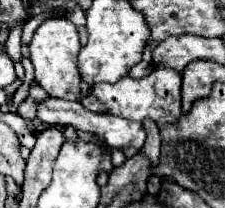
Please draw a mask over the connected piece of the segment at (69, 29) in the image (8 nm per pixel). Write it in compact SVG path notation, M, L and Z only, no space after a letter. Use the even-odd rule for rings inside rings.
M67 17L45 19L43 25L37 27L37 31L29 43L29 59L35 67L35 81L51 97L59 97L59 99L67 99L67 101L81 101L81 105L85 109L99 113L101 103L95 97L81 93L81 75L77 71L79 49L81 49L81 43L79 43L77 27Z

